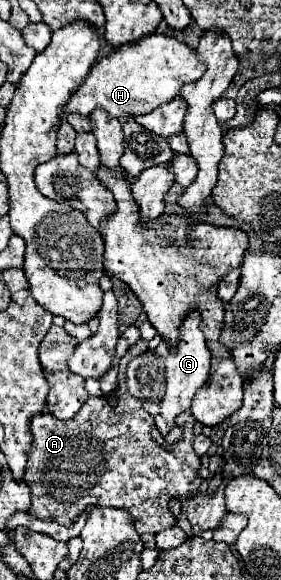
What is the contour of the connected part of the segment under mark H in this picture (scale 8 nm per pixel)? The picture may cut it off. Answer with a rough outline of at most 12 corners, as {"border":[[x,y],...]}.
{"border":[[163,34],[123,44],[63,106],[87,118],[149,114],[205,64]]}

